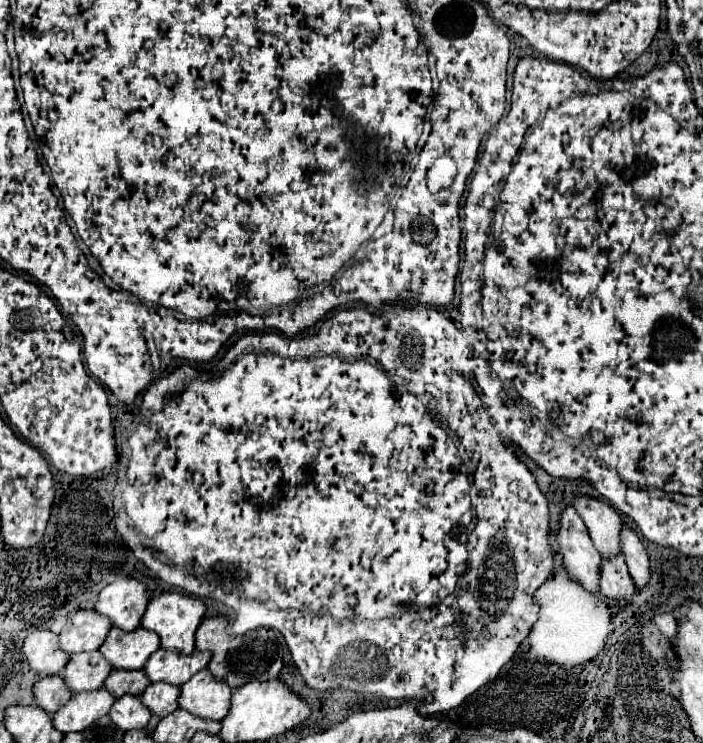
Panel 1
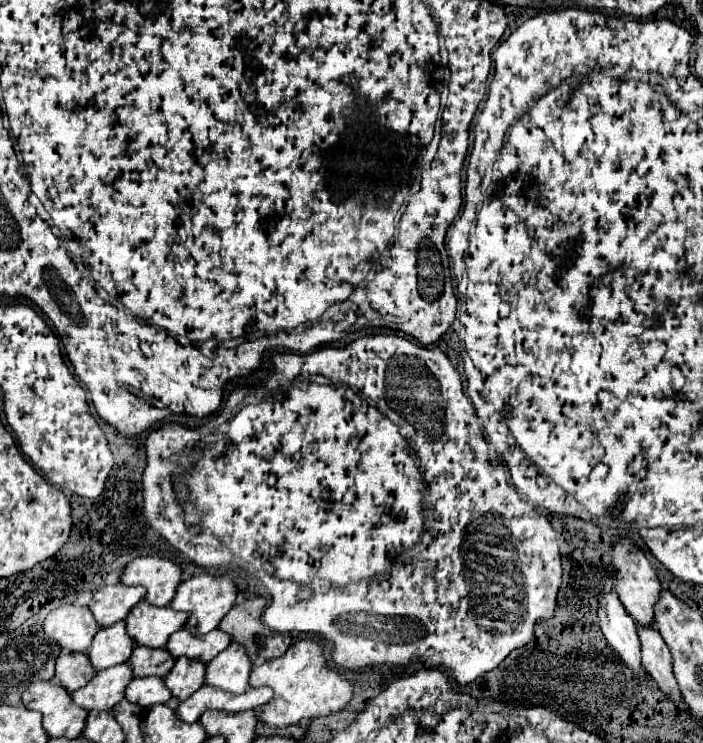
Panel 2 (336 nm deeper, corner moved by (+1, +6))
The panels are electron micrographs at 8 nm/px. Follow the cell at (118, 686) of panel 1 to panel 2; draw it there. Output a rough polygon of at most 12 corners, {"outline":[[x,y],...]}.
{"outline":[[134,647],[134,677],[164,677],[174,657],[166,649]]}

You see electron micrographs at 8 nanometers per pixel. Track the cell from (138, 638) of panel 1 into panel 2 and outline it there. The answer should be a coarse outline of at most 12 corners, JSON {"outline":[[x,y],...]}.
{"outline":[[140,601],[126,617],[136,645],[160,649],[188,613]]}

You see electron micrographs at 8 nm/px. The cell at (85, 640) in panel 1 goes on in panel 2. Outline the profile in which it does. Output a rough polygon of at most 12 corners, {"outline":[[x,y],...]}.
{"outline":[[108,585],[88,609],[100,627],[122,621],[144,589]]}

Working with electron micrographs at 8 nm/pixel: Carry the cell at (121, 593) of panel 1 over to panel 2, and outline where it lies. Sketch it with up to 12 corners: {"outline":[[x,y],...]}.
{"outline":[[164,557],[126,565],[120,583],[142,585],[144,601],[164,607],[180,583],[180,567]]}

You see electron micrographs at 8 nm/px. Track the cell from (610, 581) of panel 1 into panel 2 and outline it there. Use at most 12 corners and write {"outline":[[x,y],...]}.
{"outline":[[638,625],[644,669],[678,701],[672,657],[654,625]]}

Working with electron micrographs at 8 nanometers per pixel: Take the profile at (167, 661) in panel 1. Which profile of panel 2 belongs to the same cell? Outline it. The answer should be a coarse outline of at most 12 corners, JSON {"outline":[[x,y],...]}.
{"outline":[[186,629],[168,639],[172,657],[210,663],[230,645],[224,631],[192,635]]}

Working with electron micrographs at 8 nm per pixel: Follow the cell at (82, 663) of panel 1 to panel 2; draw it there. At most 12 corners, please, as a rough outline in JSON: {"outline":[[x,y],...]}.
{"outline":[[124,621],[100,629],[86,653],[96,671],[126,663]]}

